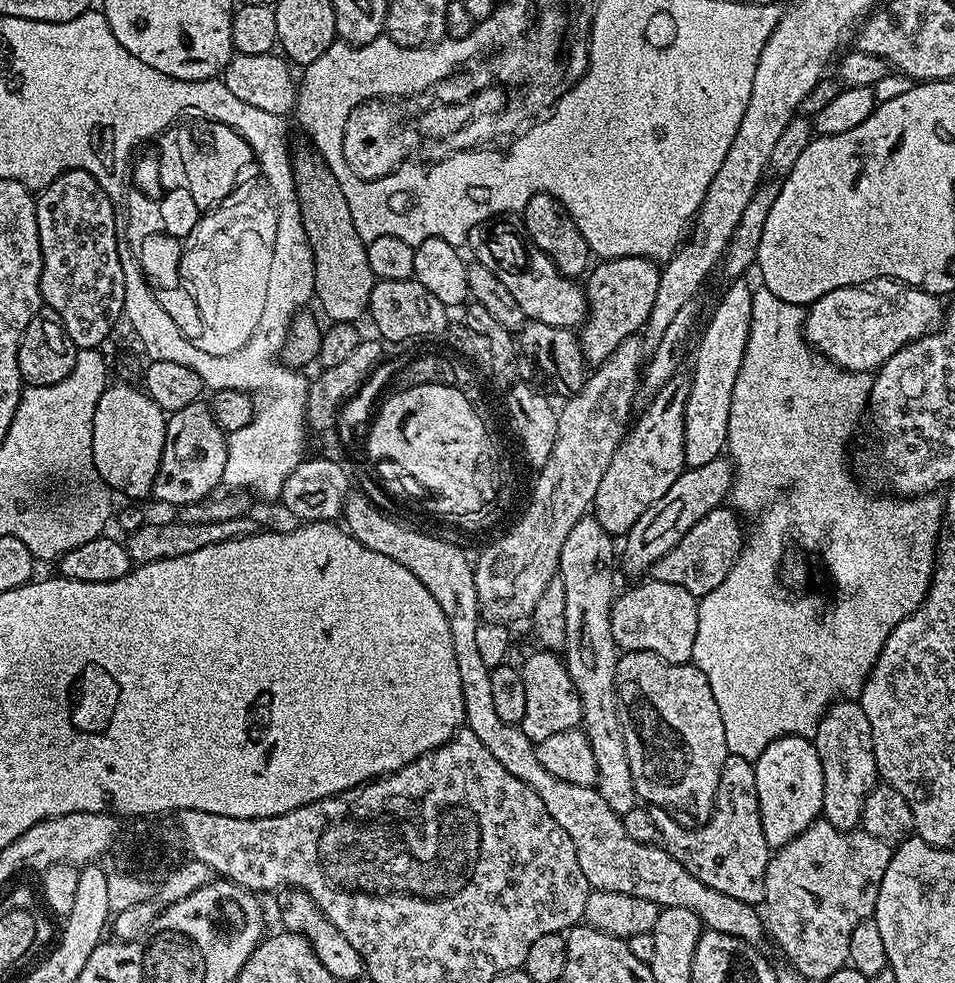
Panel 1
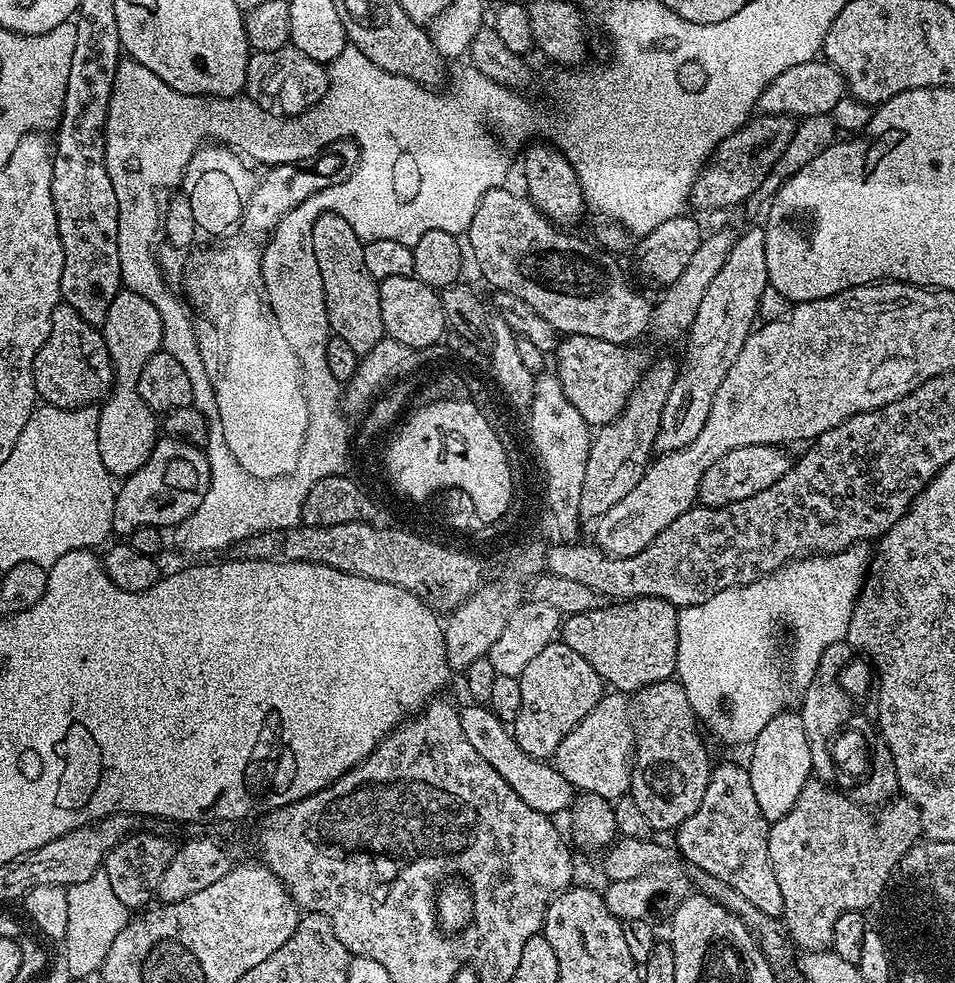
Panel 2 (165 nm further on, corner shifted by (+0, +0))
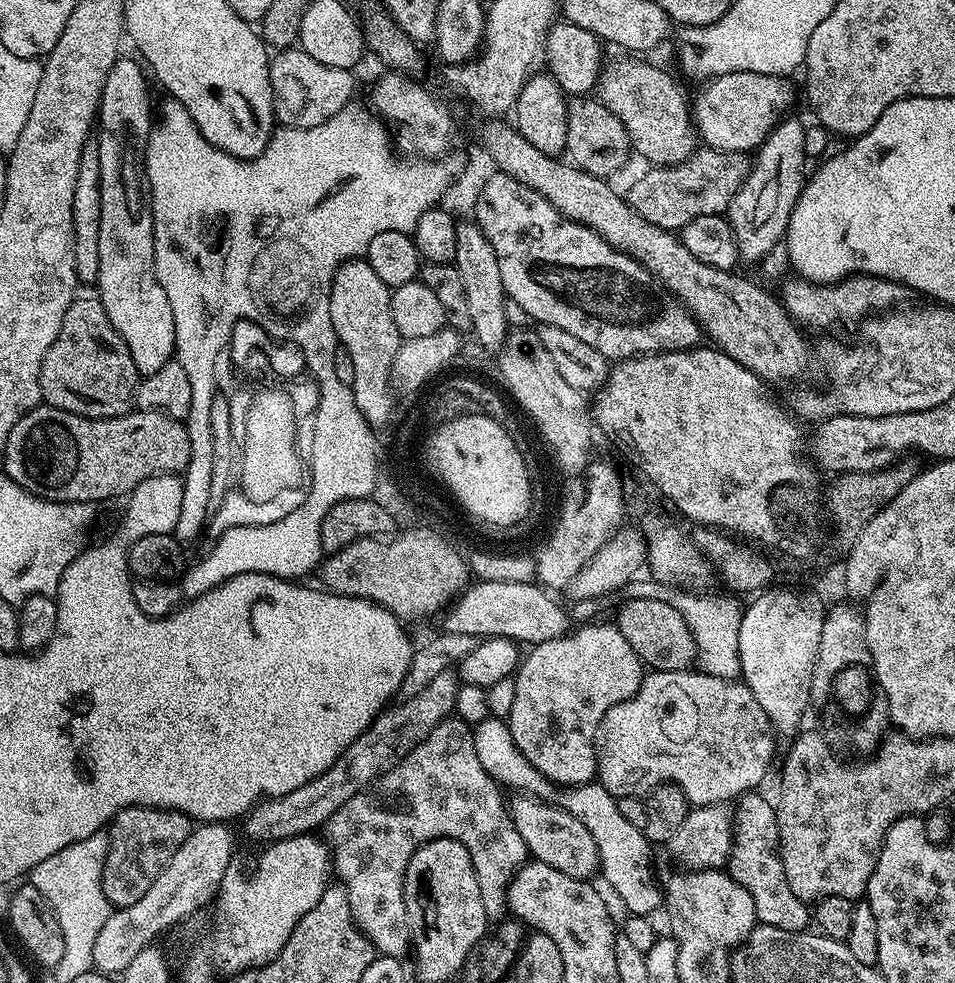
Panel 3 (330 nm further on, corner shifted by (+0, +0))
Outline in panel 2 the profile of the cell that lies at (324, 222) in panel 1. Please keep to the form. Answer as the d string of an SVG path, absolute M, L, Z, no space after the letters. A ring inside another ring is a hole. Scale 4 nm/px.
M323 212L313 226L314 257L325 290L326 314L332 336L342 338L350 350L363 354L385 339L380 313L380 286L366 270L365 241L354 234L350 222L337 212Z

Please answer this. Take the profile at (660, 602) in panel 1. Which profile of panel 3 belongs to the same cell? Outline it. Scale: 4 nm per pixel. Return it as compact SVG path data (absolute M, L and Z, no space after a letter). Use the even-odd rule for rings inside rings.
M476 580L469 583L443 613L443 631L463 636L507 637L515 642L531 646L550 642L570 631L569 609L555 604L539 583L533 582L486 582Z

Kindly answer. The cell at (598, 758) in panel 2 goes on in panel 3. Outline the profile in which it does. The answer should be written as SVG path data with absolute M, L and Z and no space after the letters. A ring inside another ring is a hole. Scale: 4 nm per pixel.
M652 670L629 700L606 710L596 735L596 780L617 798L644 798L659 784L676 784L692 806L732 802L761 787L759 784L772 764L776 743L778 737L770 718L766 718L766 710L758 706L758 698L739 679L723 680L699 670Z

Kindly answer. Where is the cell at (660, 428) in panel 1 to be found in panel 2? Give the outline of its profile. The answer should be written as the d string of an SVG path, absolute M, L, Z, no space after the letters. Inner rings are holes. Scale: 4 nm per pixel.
M757 226L747 232L741 231L738 242L726 254L726 262L722 262L722 270L710 286L706 286L706 294L702 294L702 302L698 306L698 314L694 314L692 328L686 333L688 340L688 353L684 356L684 364L679 365L676 381L670 390L670 398L666 398L666 406L662 410L662 422L658 426L655 451L663 454L682 450L682 446L690 446L694 438L698 438L702 426L706 426L706 418L710 418L710 406L714 402L714 394L718 386L722 386L722 378L734 366L742 346L746 346L746 338L752 333L758 317L761 315L760 299L764 292L769 291L768 271L766 270L766 234L763 227Z

